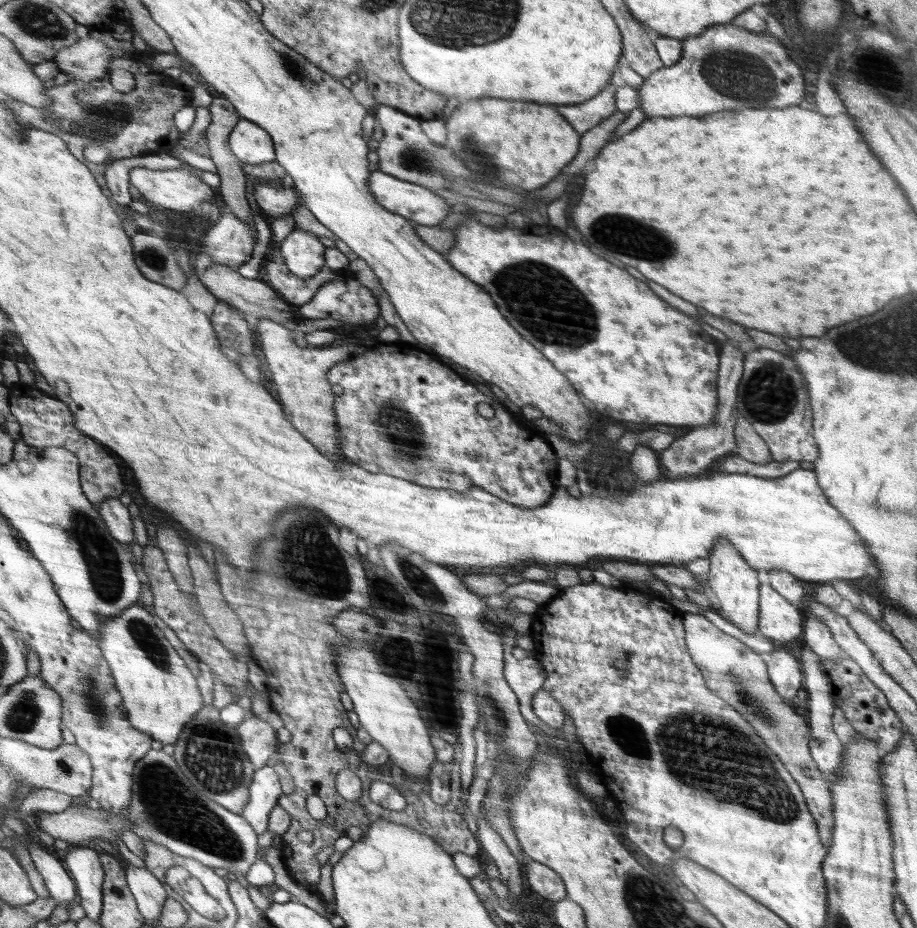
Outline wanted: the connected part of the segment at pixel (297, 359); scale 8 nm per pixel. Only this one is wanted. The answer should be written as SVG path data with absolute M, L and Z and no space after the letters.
M262 318L256 328L262 342L265 358L272 372L272 380L276 384L278 399L289 412L289 417L294 425L308 438L315 443L332 459L335 464L350 464L349 459L342 451L342 441L339 438L338 421L334 411L336 404L335 394L331 390L331 383L328 381L328 373L340 362L353 356L357 351L355 345L319 346L315 348L299 348L295 343L295 336L289 327L280 325L279 322L272 322Z

